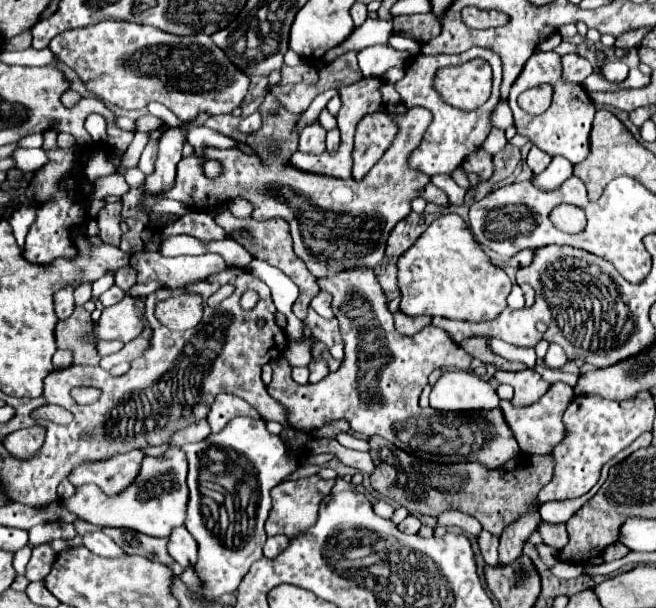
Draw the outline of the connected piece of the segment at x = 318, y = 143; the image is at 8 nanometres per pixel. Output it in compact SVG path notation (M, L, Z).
M320 123L308 125L308 127L300 133L298 151L304 151L304 153L324 153L324 151L326 151L324 137L326 137L326 131L324 131L324 127L322 127Z

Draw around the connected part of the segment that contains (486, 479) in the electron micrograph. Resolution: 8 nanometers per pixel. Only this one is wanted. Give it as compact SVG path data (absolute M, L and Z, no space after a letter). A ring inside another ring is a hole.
M370 437L370 455L376 463L376 471L370 475L372 487L386 499L398 501L414 515L438 517L448 509L458 509L474 515L494 535L500 535L504 527L536 501L538 489L552 479L554 469L552 455L518 455L498 471L488 471L478 463L426 463L382 437Z

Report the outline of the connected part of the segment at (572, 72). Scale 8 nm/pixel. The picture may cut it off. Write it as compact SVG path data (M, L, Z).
M570 53L562 57L562 77L566 77L566 81L581 84L592 72L594 68L590 62L580 55Z

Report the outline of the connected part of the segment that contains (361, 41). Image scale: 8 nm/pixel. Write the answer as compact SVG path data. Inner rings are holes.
M366 19L360 27L356 27L348 39L344 39L340 43L340 47L336 49L330 49L322 63L330 63L334 59L338 59L342 53L354 49L354 51L360 51L364 47L370 47L370 45L388 45L388 39L392 37L392 21L382 21L382 19Z

